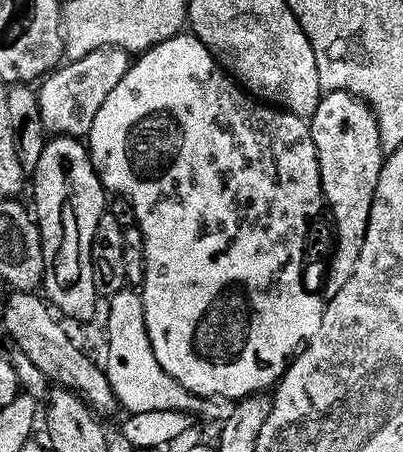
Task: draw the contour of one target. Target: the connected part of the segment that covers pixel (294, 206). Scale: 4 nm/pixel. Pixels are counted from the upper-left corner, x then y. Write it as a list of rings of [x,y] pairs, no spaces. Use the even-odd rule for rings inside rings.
[[[179,35],[152,47],[131,64],[128,75],[120,79],[120,87],[116,87],[116,91],[108,95],[104,107],[100,107],[100,115],[96,115],[96,123],[92,123],[88,148],[90,158],[94,160],[94,170],[102,181],[102,188],[111,194],[119,193],[127,197],[138,216],[136,221],[145,241],[146,263],[146,278],[143,279],[140,292],[148,339],[152,343],[152,351],[156,351],[156,363],[160,363],[160,367],[164,367],[164,371],[168,371],[168,375],[172,375],[172,379],[176,379],[176,383],[180,383],[180,387],[188,390],[193,397],[237,403],[246,397],[273,390],[285,377],[294,358],[309,345],[316,331],[320,331],[327,307],[327,302],[321,296],[318,298],[302,286],[302,268],[306,265],[306,240],[310,237],[310,224],[324,213],[320,159],[309,124],[295,113],[259,103],[227,74],[199,37]]]

